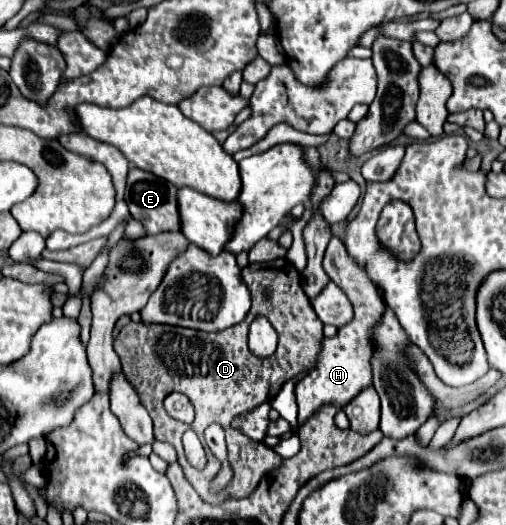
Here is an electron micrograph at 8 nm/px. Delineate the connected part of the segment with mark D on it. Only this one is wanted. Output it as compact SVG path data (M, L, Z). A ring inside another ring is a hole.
M286 258L248 264L246 268L242 268L242 278L252 294L252 308L244 322L236 326L210 334L190 328L144 326L142 322L130 322L120 330L120 334L114 340L114 350L120 356L122 372L128 378L128 382L136 388L140 402L144 404L154 422L154 438L170 442L176 448L178 464L182 466L188 482L206 502L222 502L224 498L248 496L260 482L264 470L272 470L272 466L278 466L282 462L282 458L276 458L276 454L272 454L270 448L254 444L250 438L234 430L230 424L238 414L244 414L256 408L258 404L272 400L286 380L294 378L304 370L312 370L316 354L320 352L320 338L324 336L322 322L316 318L310 300L302 290L302 278ZM266 288L272 290L268 298L262 296ZM258 314L266 316L278 332L278 348L268 358L260 358L248 350L248 326ZM172 392L186 394L196 410L194 430L198 432L208 456L208 464L202 470L192 468L184 456L182 434L188 426L180 420L174 420L164 410L164 398ZM210 424L220 424L224 428L228 464L234 472L228 486L216 494L210 490L210 482L220 472L222 462L210 452L210 448L204 442L204 430Z

